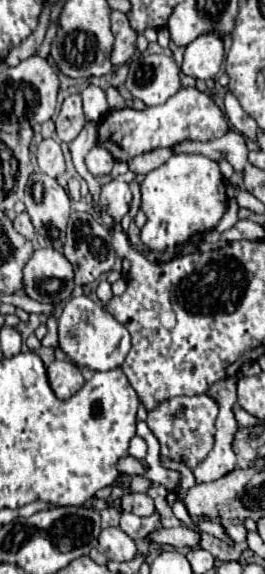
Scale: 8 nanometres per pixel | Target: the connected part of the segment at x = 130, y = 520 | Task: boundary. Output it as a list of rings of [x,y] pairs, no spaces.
[[[121,513],[121,529],[133,539],[133,541],[143,541],[151,531],[155,531],[157,527],[161,527],[159,523],[159,515],[151,515],[151,517],[137,517],[133,513]]]

